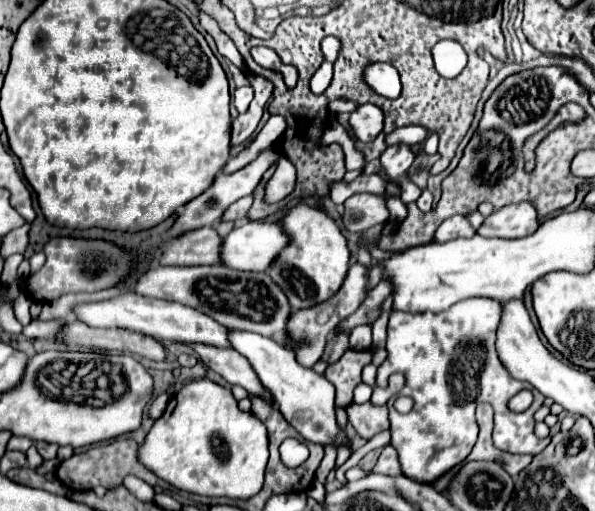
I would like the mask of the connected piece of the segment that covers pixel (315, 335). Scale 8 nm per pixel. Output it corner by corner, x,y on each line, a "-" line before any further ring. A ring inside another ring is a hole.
354,263
350,267
348,275
346,275
346,281
344,281
342,289
330,301
324,301
322,305
316,305
314,309
302,309
302,311
292,313
288,333
294,333
294,337
310,337
310,341
314,341
314,345
310,345
310,349
298,349
296,359
298,359
300,365
304,365
306,369
312,369
316,365
316,361
320,359
322,351
324,351
326,333
330,333
330,329
334,329
340,321
344,321
348,315
352,315
364,303
364,299
370,293
368,291
368,273
370,273
370,267

